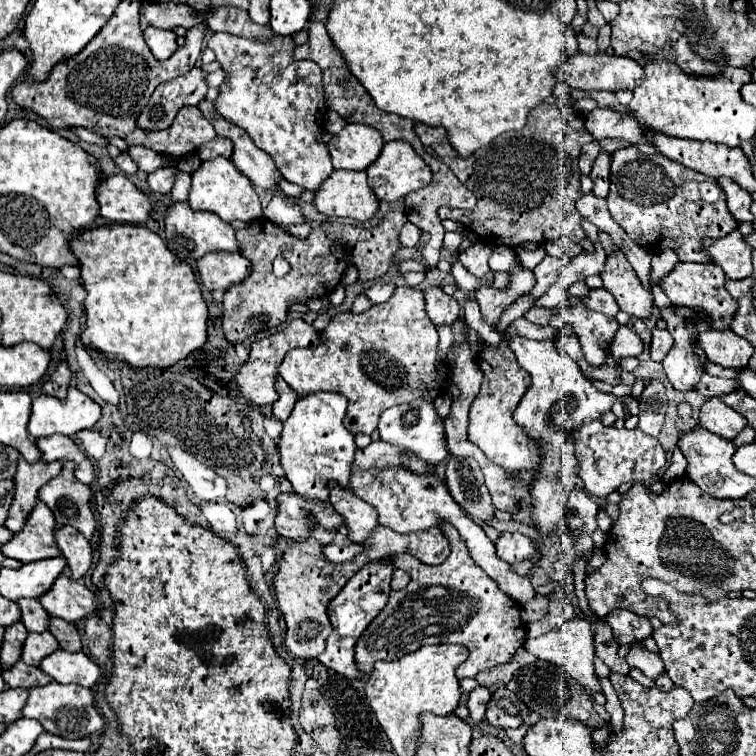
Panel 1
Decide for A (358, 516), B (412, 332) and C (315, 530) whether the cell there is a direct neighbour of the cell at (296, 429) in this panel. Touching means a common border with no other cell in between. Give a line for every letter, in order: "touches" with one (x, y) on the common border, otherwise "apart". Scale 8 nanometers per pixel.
A: touches (339, 486)
B: touches (346, 408)
C: touches (309, 499)

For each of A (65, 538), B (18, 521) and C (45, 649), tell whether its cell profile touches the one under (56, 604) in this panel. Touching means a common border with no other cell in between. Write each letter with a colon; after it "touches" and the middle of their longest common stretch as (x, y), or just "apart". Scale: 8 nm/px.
A: touches (72, 576)
B: apart
C: apart

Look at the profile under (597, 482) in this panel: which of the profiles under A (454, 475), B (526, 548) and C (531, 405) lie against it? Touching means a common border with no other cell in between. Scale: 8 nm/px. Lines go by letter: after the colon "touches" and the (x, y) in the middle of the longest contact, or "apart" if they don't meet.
A: apart
B: apart
C: touches (587, 420)

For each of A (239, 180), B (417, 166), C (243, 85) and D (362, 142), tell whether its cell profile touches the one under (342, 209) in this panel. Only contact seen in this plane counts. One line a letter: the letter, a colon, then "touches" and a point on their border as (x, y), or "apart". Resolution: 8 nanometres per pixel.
A: apart
B: touches (370, 187)
C: touches (324, 181)
D: touches (350, 169)

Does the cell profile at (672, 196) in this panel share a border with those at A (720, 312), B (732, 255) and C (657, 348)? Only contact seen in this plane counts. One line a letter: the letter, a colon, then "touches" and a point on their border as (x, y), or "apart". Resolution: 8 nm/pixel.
A: touches (697, 262)
B: touches (714, 238)
C: apart

